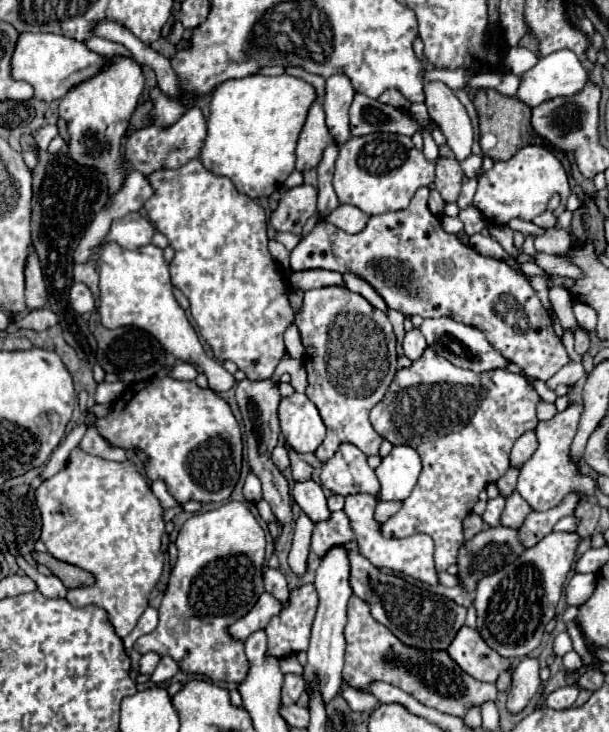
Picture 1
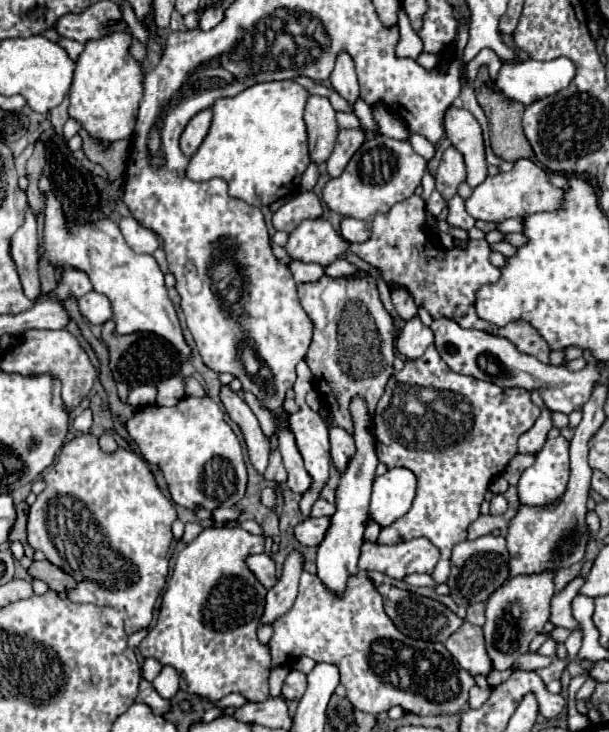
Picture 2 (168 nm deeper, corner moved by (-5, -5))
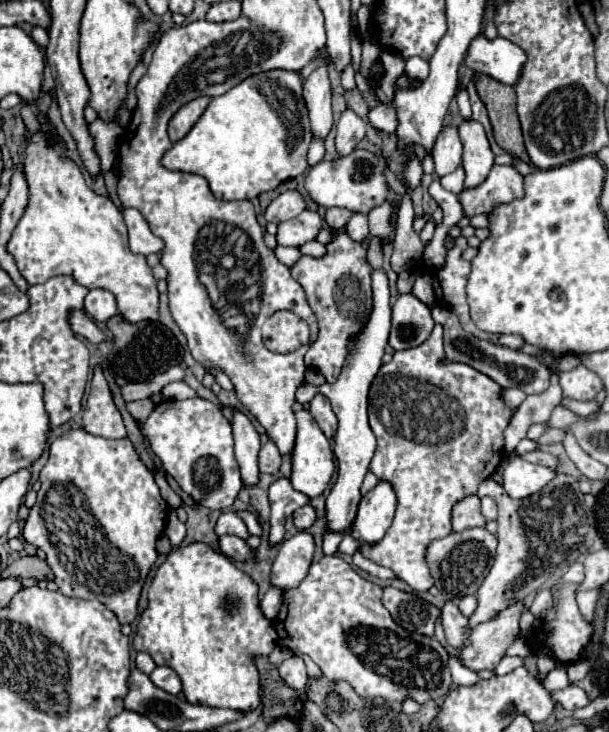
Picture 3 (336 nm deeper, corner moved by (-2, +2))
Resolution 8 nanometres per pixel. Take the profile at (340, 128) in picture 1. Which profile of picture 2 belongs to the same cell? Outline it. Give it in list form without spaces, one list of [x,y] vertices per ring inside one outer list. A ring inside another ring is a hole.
[[[346,52],[338,54],[336,66],[330,74],[330,82],[342,98],[346,98],[350,104],[354,104],[354,100],[358,98],[358,78],[356,78],[354,62],[352,62],[350,54],[346,54]]]

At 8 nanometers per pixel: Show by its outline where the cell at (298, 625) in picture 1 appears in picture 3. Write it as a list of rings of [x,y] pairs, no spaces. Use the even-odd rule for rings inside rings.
[[[325,555],[319,563],[313,563],[309,567],[307,577],[295,589],[287,589],[283,593],[283,607],[273,621],[277,641],[285,649],[291,649],[299,655],[309,655],[329,681],[347,681],[363,699],[413,699],[417,703],[425,703],[445,697],[453,687],[449,653],[437,641],[437,637],[425,637],[399,627],[383,607],[381,593],[383,589],[379,585],[363,579],[357,571],[351,569],[347,561],[337,555]]]

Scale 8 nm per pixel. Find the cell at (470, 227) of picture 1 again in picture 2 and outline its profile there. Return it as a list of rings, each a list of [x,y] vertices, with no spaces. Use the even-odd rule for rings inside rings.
[[[458,194],[448,200],[448,218],[446,218],[446,222],[448,222],[450,226],[462,228],[462,230],[470,230],[470,228],[474,226],[474,222],[476,222],[476,220],[466,212],[464,200],[462,200]]]

